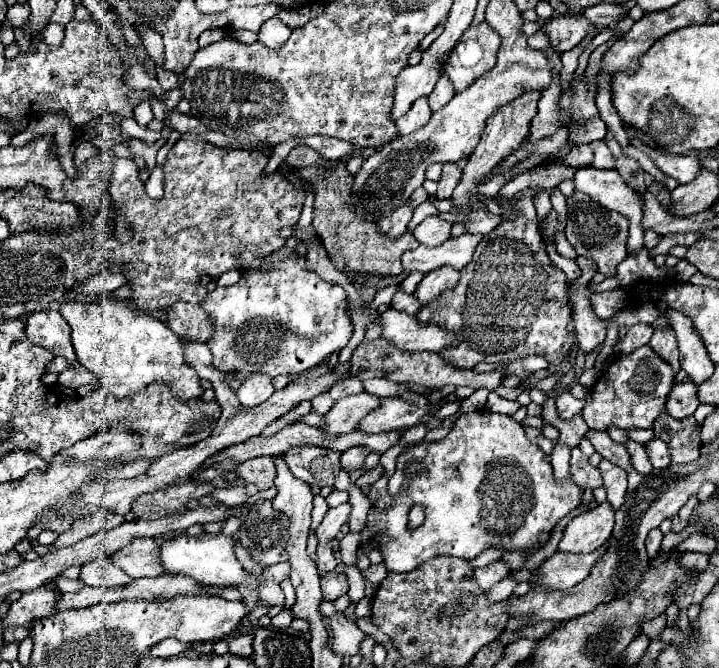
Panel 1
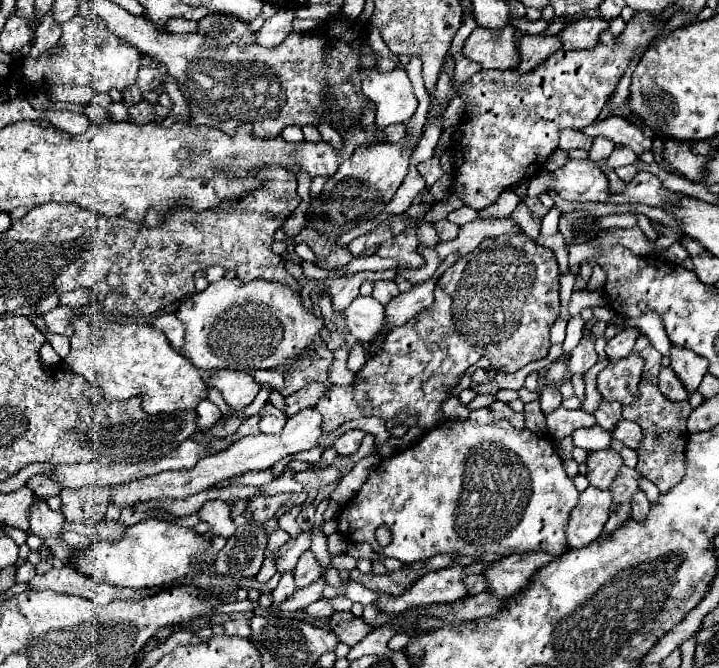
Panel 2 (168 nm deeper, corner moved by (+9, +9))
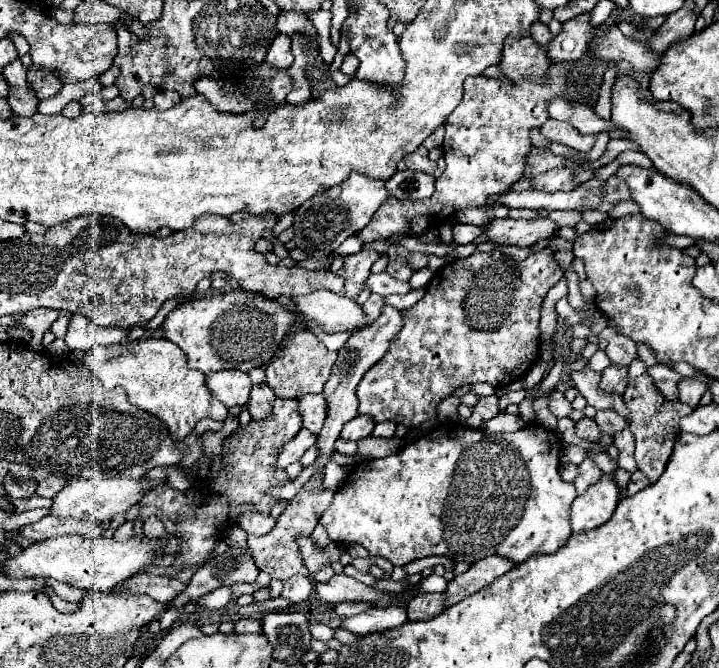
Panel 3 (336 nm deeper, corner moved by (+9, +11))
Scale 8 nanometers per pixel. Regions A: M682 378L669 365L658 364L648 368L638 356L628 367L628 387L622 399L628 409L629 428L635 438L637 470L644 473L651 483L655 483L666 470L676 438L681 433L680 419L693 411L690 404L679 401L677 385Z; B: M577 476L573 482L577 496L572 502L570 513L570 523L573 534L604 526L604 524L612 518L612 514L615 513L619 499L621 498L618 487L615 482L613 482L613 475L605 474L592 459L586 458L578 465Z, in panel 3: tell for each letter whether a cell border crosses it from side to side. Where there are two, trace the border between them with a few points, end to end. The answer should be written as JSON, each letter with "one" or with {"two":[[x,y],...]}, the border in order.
{"A":{"two":[[649,368],[646,373],[653,381],[653,384],[670,400],[678,400]]},"B":{"two":[[605,474],[591,485],[577,496]]}}

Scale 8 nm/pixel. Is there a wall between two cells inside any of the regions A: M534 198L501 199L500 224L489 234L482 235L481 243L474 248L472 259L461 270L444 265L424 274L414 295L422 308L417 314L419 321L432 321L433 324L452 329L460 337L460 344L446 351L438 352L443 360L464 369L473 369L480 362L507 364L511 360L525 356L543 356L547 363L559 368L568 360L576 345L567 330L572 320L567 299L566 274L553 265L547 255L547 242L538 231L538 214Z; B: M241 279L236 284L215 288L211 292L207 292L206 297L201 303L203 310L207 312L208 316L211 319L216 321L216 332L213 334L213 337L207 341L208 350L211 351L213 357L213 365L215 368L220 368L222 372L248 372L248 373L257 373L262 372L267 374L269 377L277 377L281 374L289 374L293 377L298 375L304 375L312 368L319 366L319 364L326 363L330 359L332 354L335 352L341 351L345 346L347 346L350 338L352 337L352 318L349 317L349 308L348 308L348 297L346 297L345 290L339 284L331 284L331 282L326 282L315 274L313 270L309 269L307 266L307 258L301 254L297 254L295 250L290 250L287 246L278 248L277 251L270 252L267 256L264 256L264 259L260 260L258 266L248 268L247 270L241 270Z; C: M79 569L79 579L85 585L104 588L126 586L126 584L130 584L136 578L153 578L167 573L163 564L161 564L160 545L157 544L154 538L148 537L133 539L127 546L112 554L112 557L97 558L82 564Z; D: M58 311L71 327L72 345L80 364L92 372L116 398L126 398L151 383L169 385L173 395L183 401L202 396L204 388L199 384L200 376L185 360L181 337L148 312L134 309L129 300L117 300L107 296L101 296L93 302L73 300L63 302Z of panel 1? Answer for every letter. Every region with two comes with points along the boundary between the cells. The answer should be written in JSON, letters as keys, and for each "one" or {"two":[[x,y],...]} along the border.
{"A":{"two":[[460,270],[460,278],[453,287],[442,290],[437,296],[422,306]]},"B":"one","C":{"two":[[110,557],[116,565],[134,578]]},"D":"one"}

